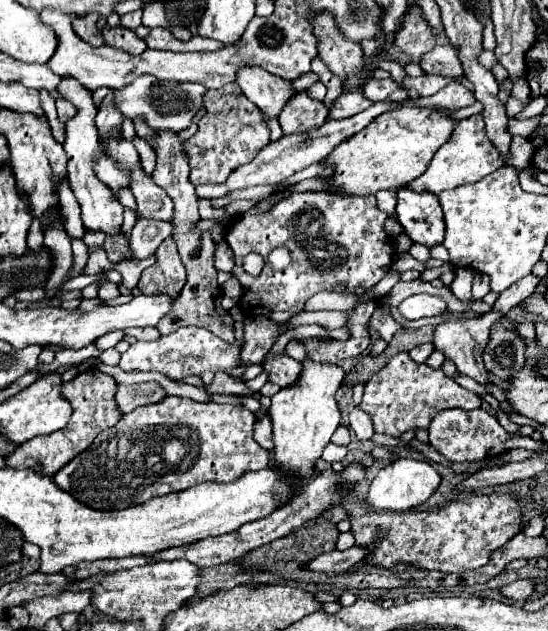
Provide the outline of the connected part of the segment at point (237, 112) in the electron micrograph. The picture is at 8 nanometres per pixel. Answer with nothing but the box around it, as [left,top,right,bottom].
[184,83,270,183]

